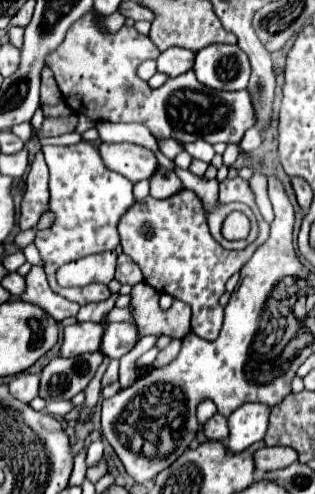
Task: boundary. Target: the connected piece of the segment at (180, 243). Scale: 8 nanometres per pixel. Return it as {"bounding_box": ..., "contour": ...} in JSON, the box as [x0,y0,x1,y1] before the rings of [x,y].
{"bounding_box":[118,177,270,341],"contour":[[[240,177],[224,179],[220,183],[220,199],[224,199],[224,203],[230,201],[246,203],[254,211],[254,215],[258,215],[260,237],[242,251],[228,251],[214,241],[214,237],[208,231],[204,207],[200,199],[188,189],[162,201],[150,195],[142,201],[134,201],[118,223],[120,245],[124,253],[130,255],[140,265],[144,281],[158,293],[168,293],[178,301],[186,301],[192,307],[192,331],[208,341],[216,339],[222,327],[224,309],[220,307],[218,301],[224,293],[226,281],[242,269],[242,265],[254,255],[256,247],[264,243],[270,235],[270,225],[260,215],[254,203],[254,195],[248,187],[248,181]]]}

